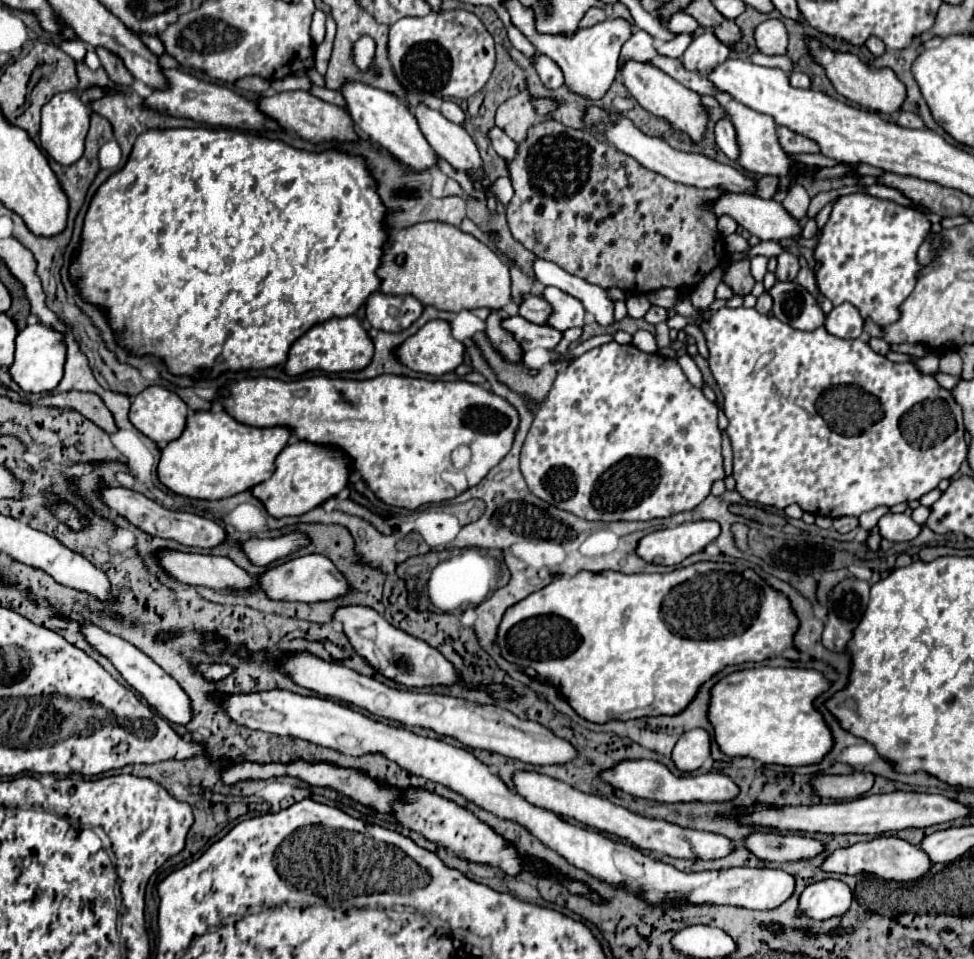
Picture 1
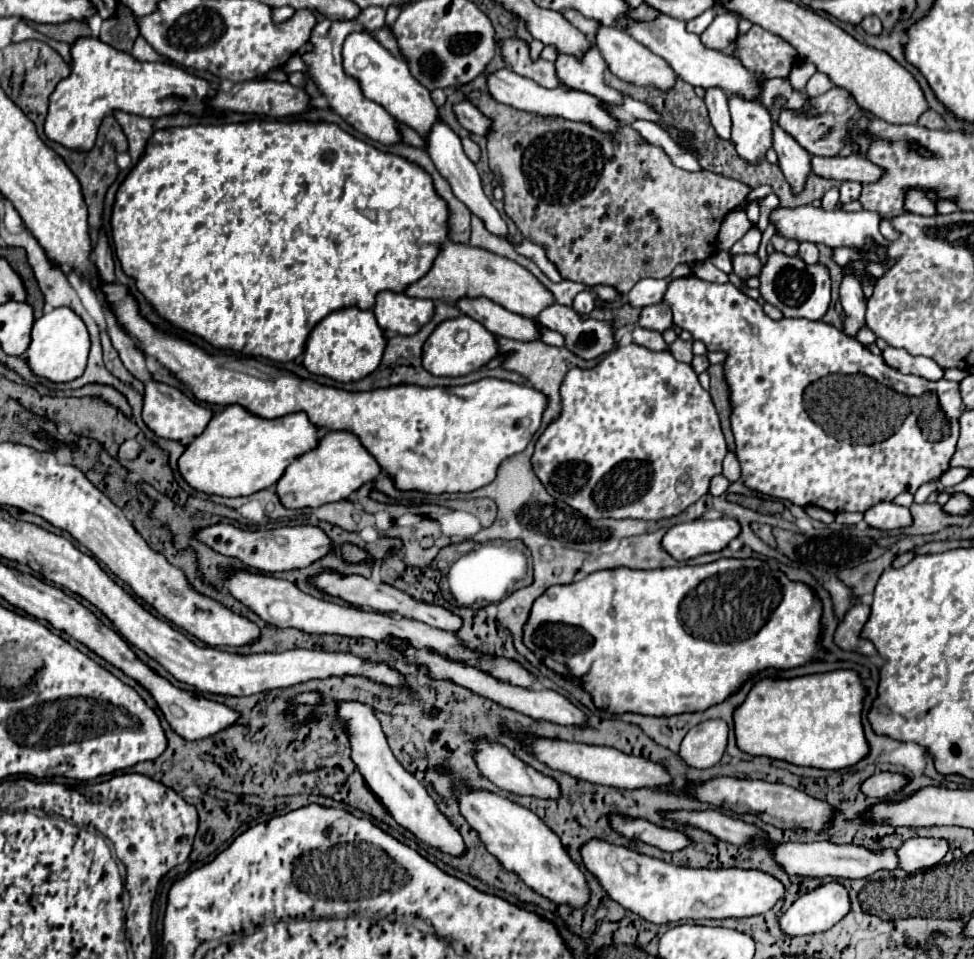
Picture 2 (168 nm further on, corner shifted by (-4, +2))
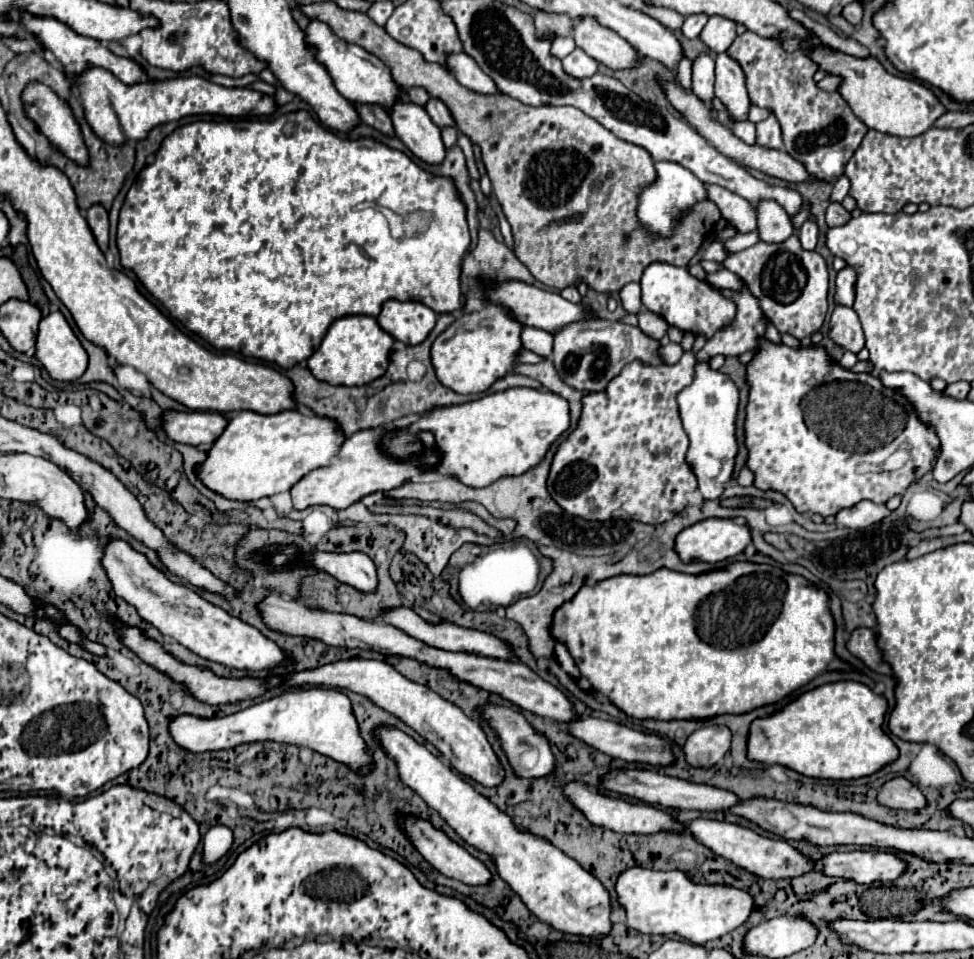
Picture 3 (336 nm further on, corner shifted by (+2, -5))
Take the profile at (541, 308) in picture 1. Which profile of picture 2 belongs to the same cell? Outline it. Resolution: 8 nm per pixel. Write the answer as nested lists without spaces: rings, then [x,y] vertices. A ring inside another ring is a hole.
[[[555,303],[551,309],[543,309],[537,321],[543,327],[567,337],[569,343],[565,343],[565,347],[583,359],[593,359],[615,349],[613,329],[609,323],[589,317],[581,319],[571,307]]]

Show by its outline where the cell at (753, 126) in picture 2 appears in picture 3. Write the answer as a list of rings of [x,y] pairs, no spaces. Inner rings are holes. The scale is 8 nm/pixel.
[[[727,52],[717,54],[715,60],[715,96],[725,104],[735,120],[747,118],[751,102],[745,88],[745,74],[737,60]]]

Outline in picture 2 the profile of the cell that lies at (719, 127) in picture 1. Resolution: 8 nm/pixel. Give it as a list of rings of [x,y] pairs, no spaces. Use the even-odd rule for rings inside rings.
[[[707,89],[705,103],[709,109],[711,125],[717,131],[717,137],[723,141],[731,139],[731,113],[727,105],[727,95],[721,89]]]

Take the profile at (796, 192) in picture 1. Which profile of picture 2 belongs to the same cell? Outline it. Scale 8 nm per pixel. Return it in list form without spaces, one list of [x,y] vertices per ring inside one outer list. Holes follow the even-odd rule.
[[[777,123],[773,129],[773,149],[779,155],[779,167],[787,177],[793,193],[803,193],[803,185],[811,175],[811,153],[807,153],[791,135],[787,135]]]

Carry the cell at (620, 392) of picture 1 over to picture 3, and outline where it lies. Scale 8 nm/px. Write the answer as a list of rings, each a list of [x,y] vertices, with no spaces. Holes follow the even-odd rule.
[[[689,350],[675,366],[645,366],[641,362],[627,364],[603,392],[583,398],[583,412],[577,430],[559,444],[549,472],[549,494],[567,512],[585,520],[639,520],[645,524],[661,524],[671,520],[687,506],[687,494],[697,490],[691,466],[685,462],[689,440],[681,428],[677,412],[677,394],[693,380],[695,352]]]

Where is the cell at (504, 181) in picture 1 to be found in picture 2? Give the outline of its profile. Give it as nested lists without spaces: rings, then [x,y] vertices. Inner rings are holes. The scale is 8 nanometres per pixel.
[[[465,137],[465,139],[463,139],[463,149],[465,149],[467,157],[469,157],[473,163],[477,163],[477,161],[481,159],[481,149],[479,149],[479,145],[477,145],[473,139]]]

